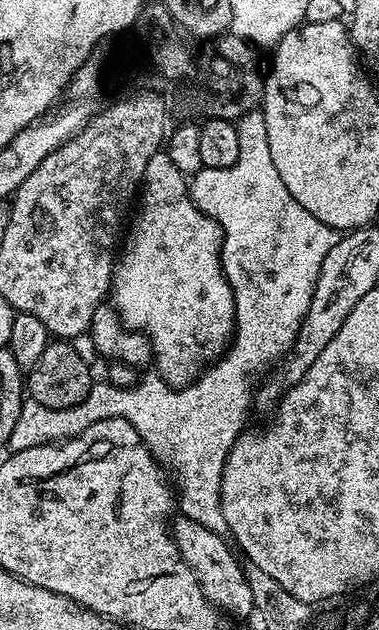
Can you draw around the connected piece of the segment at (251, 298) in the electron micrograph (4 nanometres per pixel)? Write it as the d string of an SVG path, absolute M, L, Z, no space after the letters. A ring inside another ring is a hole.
M261 109L247 110L237 120L236 127L239 136L239 155L236 157L236 162L231 167L226 168L203 168L197 174L193 175L188 182L190 199L198 205L200 212L204 212L209 218L216 220L218 226L222 229L222 271L234 293L233 339L225 355L217 359L216 364L207 365L189 386L185 388L171 388L165 384L157 384L158 386L154 386L150 390L150 414L138 414L138 412L134 412L131 413L129 418L132 428L138 432L142 445L163 459L165 459L164 457L170 458L171 464L175 466L174 474L178 477L178 486L176 482L177 509L184 512L185 517L194 518L196 524L204 524L211 528L219 527L223 523L220 499L218 497L218 484L222 477L222 468L226 463L226 454L229 452L234 440L244 433L242 421L249 414L252 414L252 386L250 390L250 381L253 380L254 374L260 373L273 358L275 360L281 359L284 352L289 350L292 343L296 340L296 336L302 327L304 316L308 312L308 304L312 304L312 292L316 288L316 280L320 276L320 268L324 264L324 256L328 256L328 252L332 252L332 248L336 248L340 237L339 231L333 230L332 227L320 220L316 220L316 216L312 216L312 212L300 208L300 204L292 196L292 192L288 192L288 188L284 188L284 180L280 180L280 172L276 172L276 164L272 164L272 148L268 148L268 128L264 124L264 116Z

